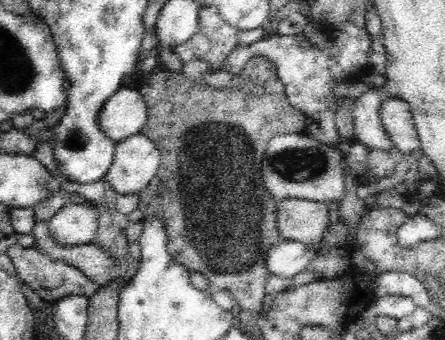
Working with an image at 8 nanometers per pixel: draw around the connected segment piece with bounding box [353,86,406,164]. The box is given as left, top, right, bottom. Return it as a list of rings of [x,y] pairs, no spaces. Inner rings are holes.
[[[369,86],[367,92],[355,99],[353,104],[353,139],[369,149],[375,148],[390,153],[398,164],[406,156],[392,144],[383,127],[379,115],[382,101],[379,91],[374,86]]]

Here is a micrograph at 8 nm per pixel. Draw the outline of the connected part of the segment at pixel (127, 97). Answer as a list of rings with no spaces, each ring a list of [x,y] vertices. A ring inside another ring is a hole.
[[[120,87],[104,103],[98,122],[115,143],[140,133],[148,118],[148,107],[138,90]]]

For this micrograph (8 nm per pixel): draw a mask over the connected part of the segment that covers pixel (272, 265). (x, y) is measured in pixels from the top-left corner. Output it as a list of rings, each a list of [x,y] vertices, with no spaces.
[[[280,238],[279,244],[272,246],[272,248],[268,250],[266,256],[266,267],[268,267],[270,275],[291,279],[293,276],[296,276],[298,272],[304,270],[308,263],[312,262],[316,256],[317,252],[314,249],[307,248],[304,244],[302,244],[302,242]]]

